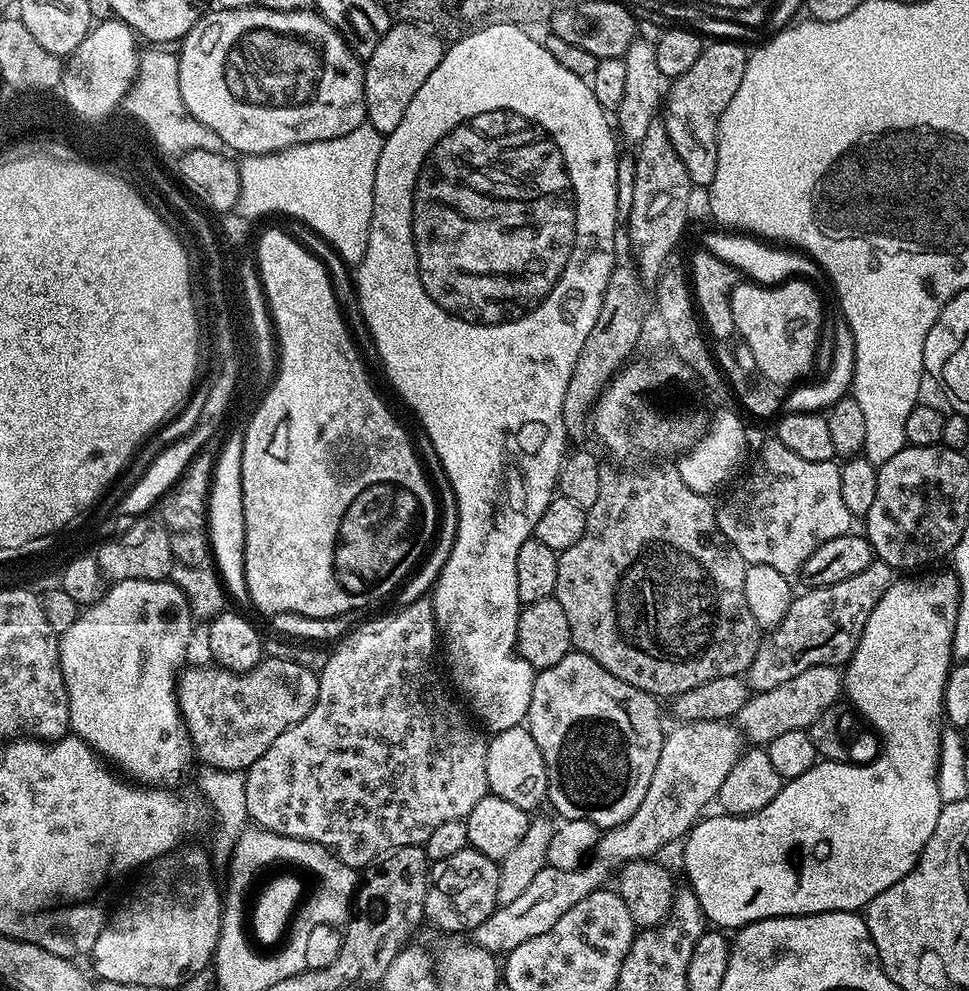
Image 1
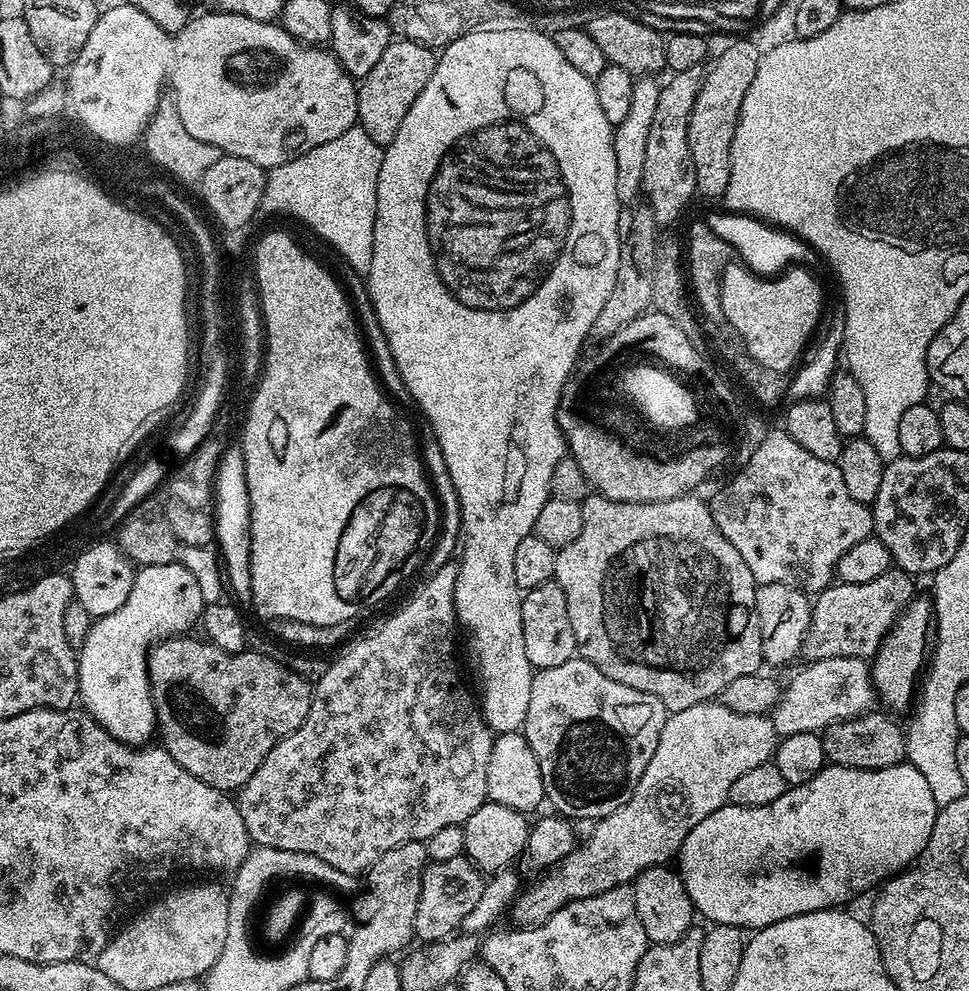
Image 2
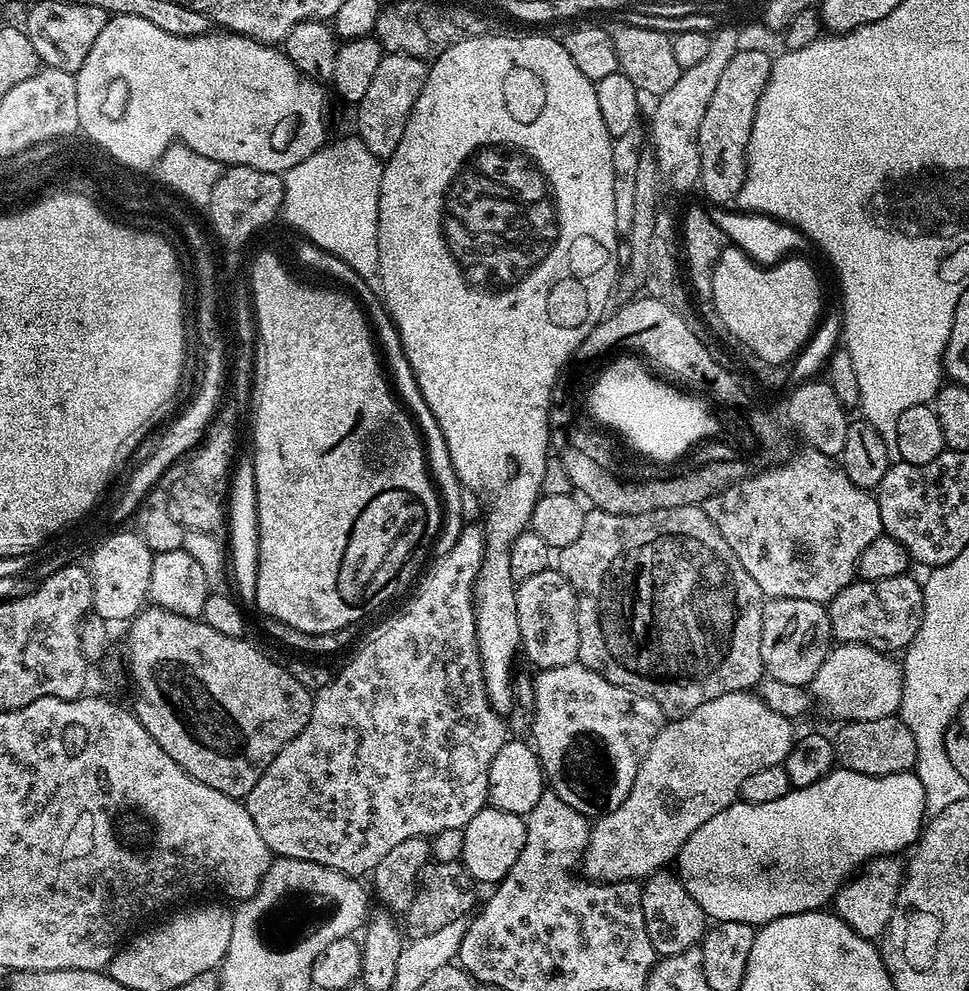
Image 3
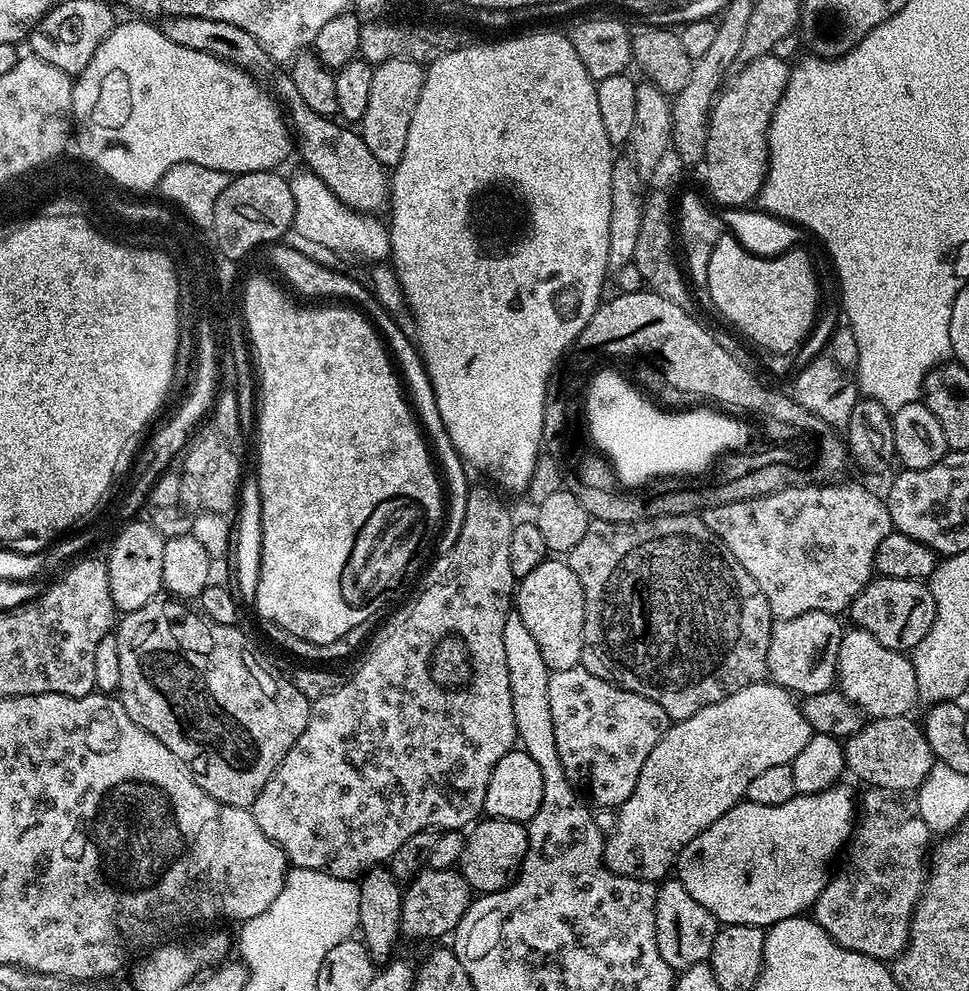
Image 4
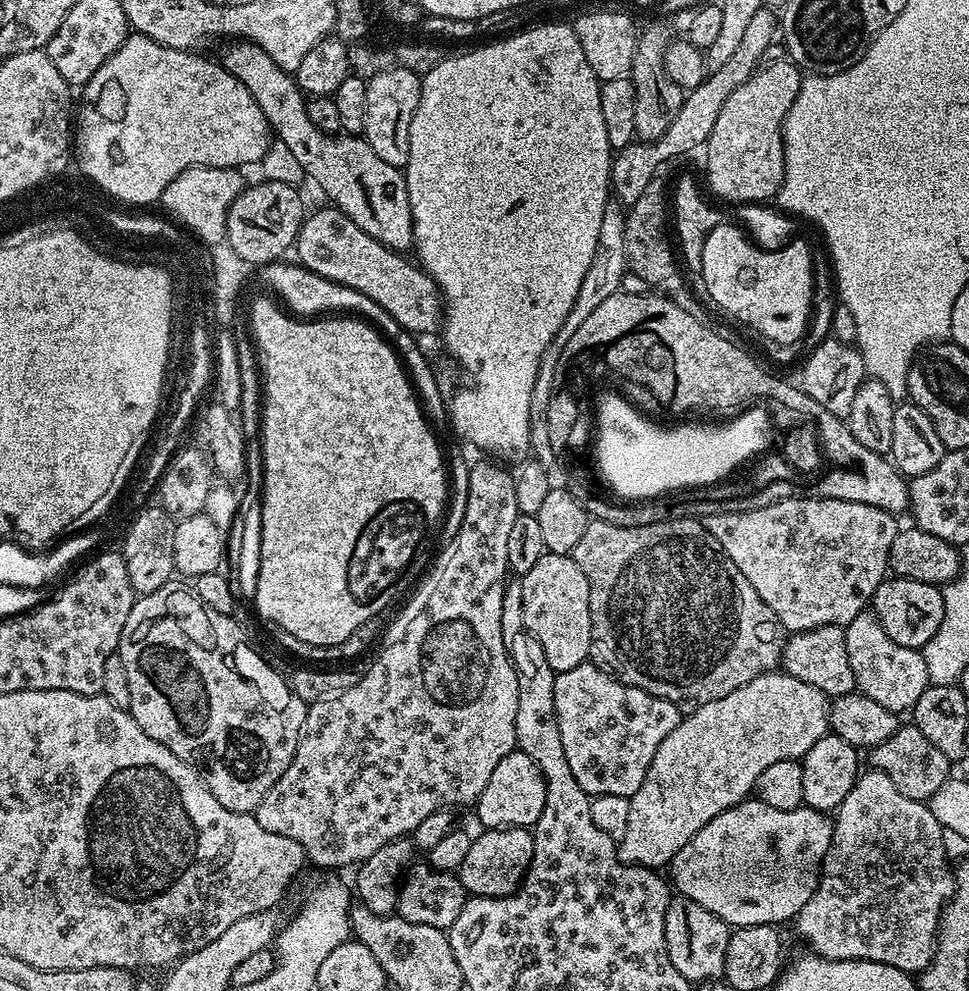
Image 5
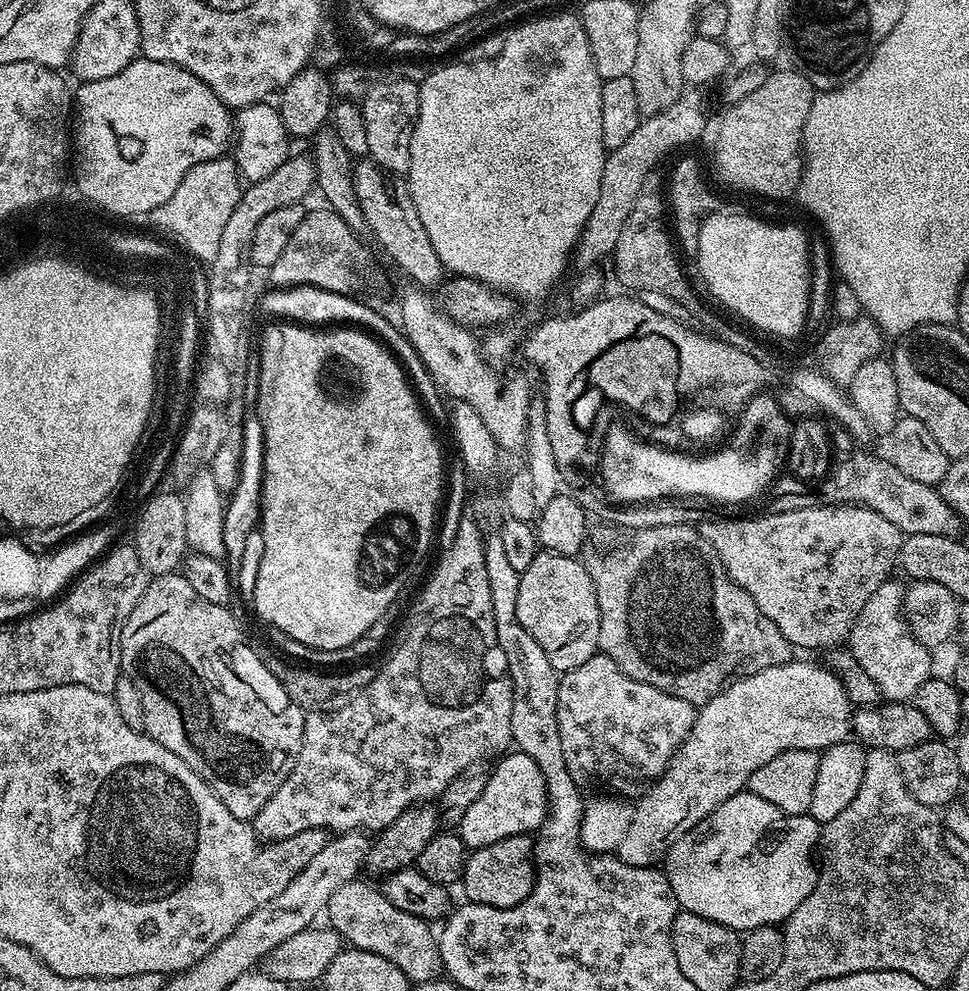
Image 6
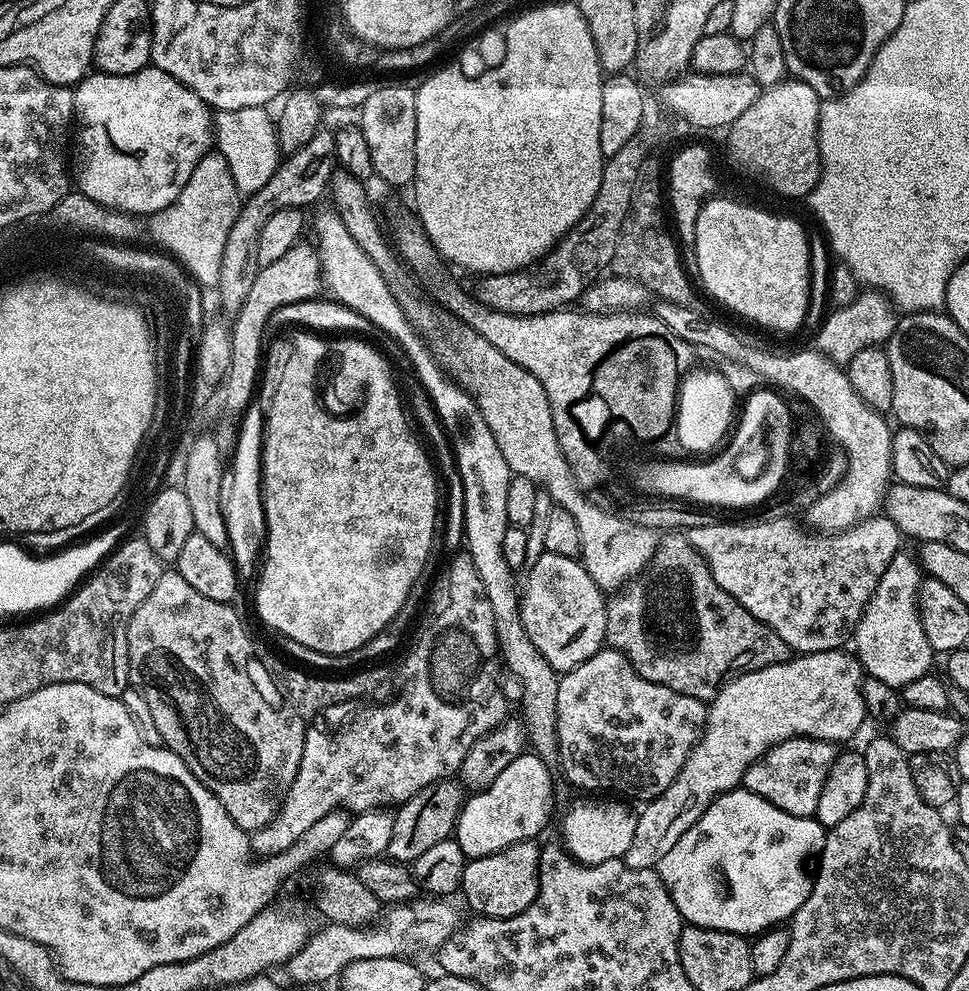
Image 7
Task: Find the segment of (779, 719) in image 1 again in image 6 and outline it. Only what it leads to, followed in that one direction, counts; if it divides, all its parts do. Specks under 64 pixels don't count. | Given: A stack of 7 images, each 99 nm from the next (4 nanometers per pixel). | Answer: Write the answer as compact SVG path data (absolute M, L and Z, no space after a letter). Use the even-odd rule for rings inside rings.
M896 578L882 582L882 586L870 594L866 606L862 606L862 614L858 614L846 641L858 666L874 678L885 701L911 701L914 690L933 675L933 653L914 638L904 620L904 590L905 585L899 584Z

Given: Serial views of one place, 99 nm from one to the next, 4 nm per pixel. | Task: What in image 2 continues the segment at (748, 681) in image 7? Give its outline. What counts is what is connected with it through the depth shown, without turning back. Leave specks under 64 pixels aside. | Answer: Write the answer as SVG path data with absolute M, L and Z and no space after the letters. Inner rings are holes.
M719 702L671 713L666 726L662 726L658 750L654 750L654 758L650 758L650 766L646 766L638 780L630 802L599 821L596 833L581 848L579 845L567 853L560 862L564 864L552 866L557 868L550 869L541 880L534 881L529 888L527 885L517 895L510 908L515 923L541 924L570 902L627 885L639 872L667 865L668 859L673 859L684 845L686 834L702 818L729 803L730 786L746 770L773 759L777 743L771 719L738 714Z

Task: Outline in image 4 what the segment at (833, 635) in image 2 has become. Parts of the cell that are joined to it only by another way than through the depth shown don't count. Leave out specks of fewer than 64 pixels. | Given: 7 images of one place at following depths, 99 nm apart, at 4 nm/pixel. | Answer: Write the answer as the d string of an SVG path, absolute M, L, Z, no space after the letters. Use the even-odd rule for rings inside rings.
M877 575L854 598L846 616L853 620L851 623L855 627L878 638L882 646L908 654L922 638L926 638L926 634L930 634L930 626L934 626L936 617L936 603L931 587L925 581Z

